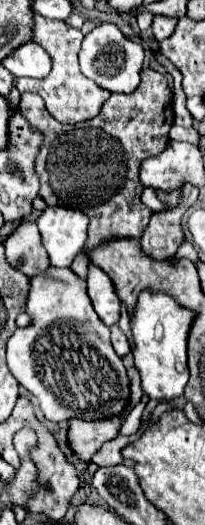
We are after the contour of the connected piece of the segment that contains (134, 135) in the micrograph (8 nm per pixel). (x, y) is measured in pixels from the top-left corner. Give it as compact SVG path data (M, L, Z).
M142 69L140 75L142 75L142 83L138 85L134 93L130 95L112 93L110 99L104 103L98 117L82 121L82 123L74 123L74 125L64 125L56 121L46 111L44 101L36 93L24 93L20 99L22 115L28 119L30 125L40 129L46 137L40 149L40 159L36 161L36 173L40 177L40 197L46 201L46 205L72 207L88 215L90 227L88 227L88 241L86 241L84 251L112 237L140 239L152 217L152 209L148 209L140 199L144 187L138 175L140 175L142 161L148 157L158 157L168 145L168 131L174 121L172 89L168 87L166 77L154 69Z

